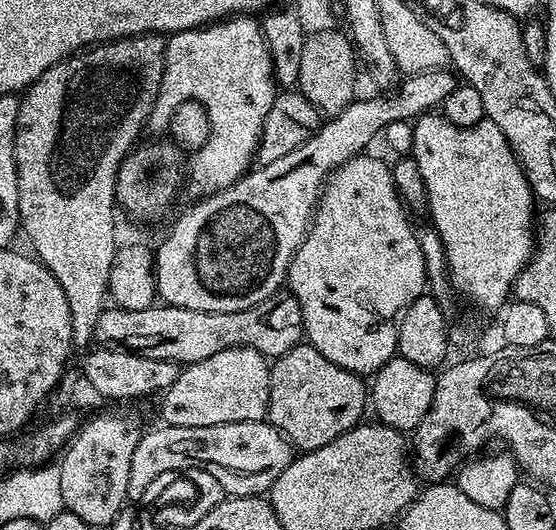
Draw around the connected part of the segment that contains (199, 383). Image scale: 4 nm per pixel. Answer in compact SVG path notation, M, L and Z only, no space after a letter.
M252 347L222 349L206 361L187 364L178 381L163 392L160 415L170 427L205 427L226 425L238 421L261 422L268 414L270 393L270 363Z

